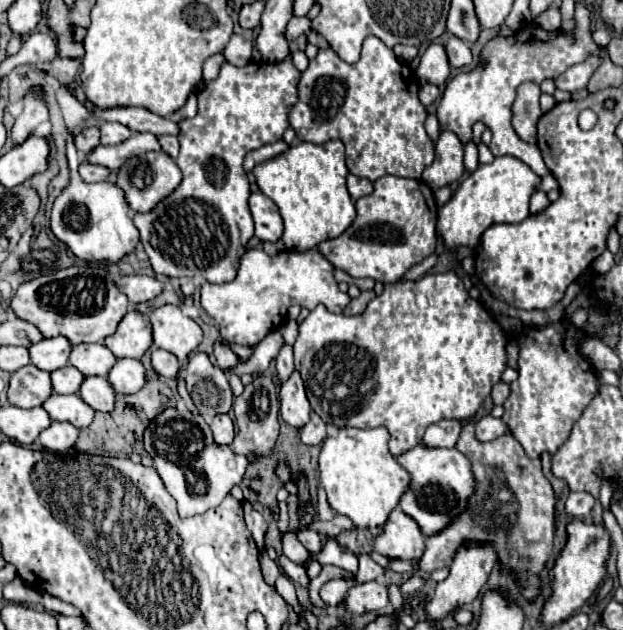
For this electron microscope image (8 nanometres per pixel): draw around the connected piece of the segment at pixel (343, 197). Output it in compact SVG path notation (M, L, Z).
M339 141L325 145L295 143L277 157L257 163L253 175L263 195L275 201L283 219L283 243L291 251L307 251L321 241L339 237L355 219L355 205L347 191L345 147Z

